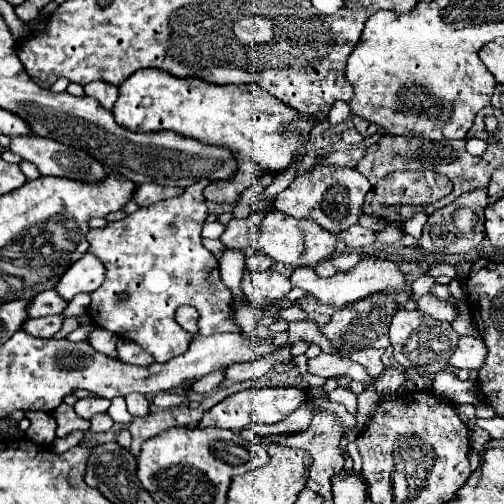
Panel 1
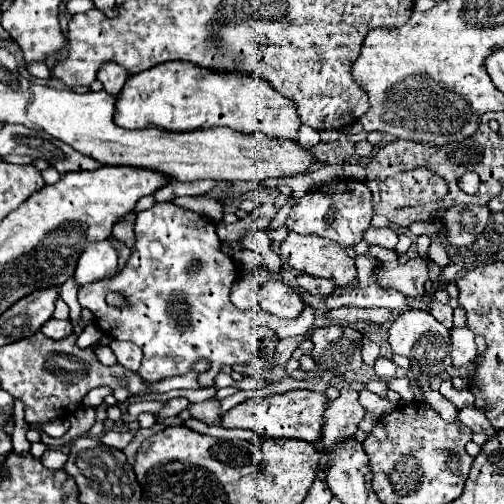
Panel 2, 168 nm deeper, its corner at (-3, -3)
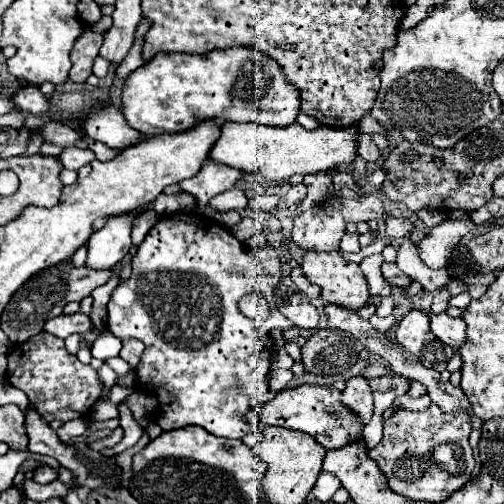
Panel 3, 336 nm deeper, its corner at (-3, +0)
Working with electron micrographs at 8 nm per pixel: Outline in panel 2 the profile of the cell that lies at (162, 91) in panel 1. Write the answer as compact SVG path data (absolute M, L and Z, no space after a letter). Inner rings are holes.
M170 62L148 68L126 80L118 100L114 122L122 128L164 128L190 132L198 128L228 126L242 134L266 134L274 138L298 138L300 118L292 100L280 96L270 84L256 76L218 74L192 64Z

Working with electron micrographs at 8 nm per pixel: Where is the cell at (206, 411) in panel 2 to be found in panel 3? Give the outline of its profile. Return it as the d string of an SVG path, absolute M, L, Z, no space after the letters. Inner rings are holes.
M194 213L168 215L168 217L162 217L160 223L148 233L148 237L138 247L138 255L132 261L130 279L124 285L118 285L112 291L112 297L108 301L108 329L116 337L134 337L134 339L140 339L146 345L142 361L136 367L136 381L142 387L152 387L152 389L146 389L146 391L158 397L160 413L158 413L156 423L164 431L182 429L182 427L188 427L188 425L200 425L208 433L212 433L216 437L226 437L226 439L244 439L246 435L256 431L256 427L252 423L248 423L244 417L248 415L250 409L254 409L258 405L264 405L268 401L268 373L270 373L270 361L272 361L272 353L274 353L274 343L270 339L272 325L268 323L268 319L266 321L254 321L254 319L248 319L244 313L240 313L238 311L238 299L248 295L248 293L254 293L254 291L260 291L266 297L272 297L276 285L280 283L280 277L282 277L280 259L278 259L276 251L270 245L256 247L256 249L246 247L246 245L242 247L242 243L232 233L228 233L222 225L218 225L210 217L204 217L204 215L200 217L200 215L194 215Z

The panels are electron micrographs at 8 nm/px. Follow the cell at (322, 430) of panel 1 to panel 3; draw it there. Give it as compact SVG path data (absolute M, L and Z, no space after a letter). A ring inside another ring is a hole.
M356 375L346 381L346 389L342 391L342 403L356 411L362 419L362 423L368 423L372 417L372 391L368 381L362 375Z

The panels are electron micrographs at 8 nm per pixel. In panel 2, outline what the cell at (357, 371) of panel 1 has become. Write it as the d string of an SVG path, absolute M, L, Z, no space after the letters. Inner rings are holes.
M394 378L394 380L388 380L388 390L394 390L402 396L402 402L412 402L414 396L410 392L410 382L406 378Z

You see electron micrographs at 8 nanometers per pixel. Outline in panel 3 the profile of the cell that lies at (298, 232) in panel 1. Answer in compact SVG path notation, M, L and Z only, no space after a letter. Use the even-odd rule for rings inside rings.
M308 251L304 255L304 261L302 261L302 271L312 283L316 283L322 289L320 297L326 303L332 303L332 305L338 305L338 307L344 307L344 309L350 309L350 311L358 311L370 299L368 281L364 277L362 269L356 263L348 263L340 253L314 253L314 251Z

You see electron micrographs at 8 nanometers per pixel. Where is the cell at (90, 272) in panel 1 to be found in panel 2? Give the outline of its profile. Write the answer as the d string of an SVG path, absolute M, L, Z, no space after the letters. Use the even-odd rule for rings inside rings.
M108 240L96 242L96 244L86 244L86 250L82 252L74 278L78 286L110 278L118 270L118 254L110 246Z

